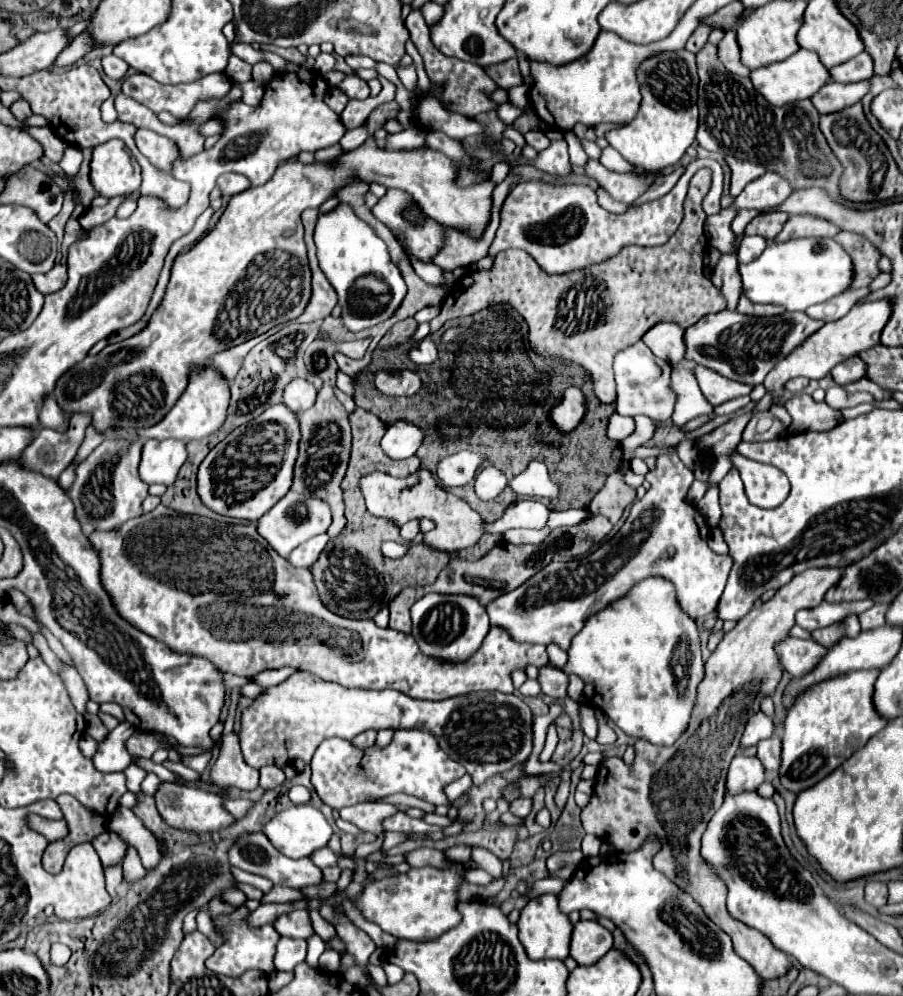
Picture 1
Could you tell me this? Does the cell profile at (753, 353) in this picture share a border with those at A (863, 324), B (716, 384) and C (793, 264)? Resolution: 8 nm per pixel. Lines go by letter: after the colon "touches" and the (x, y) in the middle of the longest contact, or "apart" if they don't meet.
A: touches (792, 350)
B: touches (722, 375)
C: touches (794, 311)

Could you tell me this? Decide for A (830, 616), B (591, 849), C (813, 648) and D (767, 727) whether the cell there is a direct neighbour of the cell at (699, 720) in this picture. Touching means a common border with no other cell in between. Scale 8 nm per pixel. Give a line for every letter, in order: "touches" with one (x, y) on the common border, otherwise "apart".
A: touches (805, 608)
B: touches (595, 835)
C: touches (776, 655)
D: touches (744, 725)

